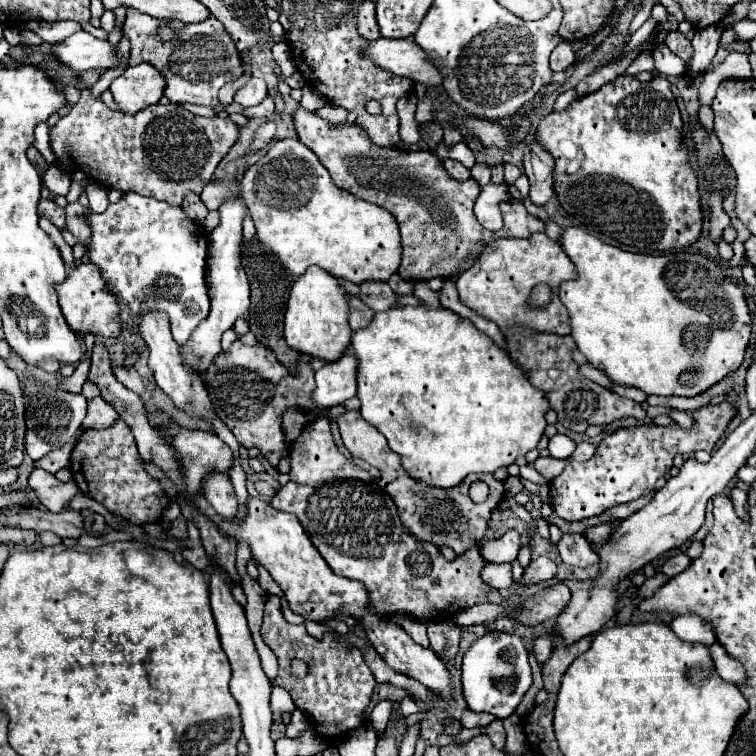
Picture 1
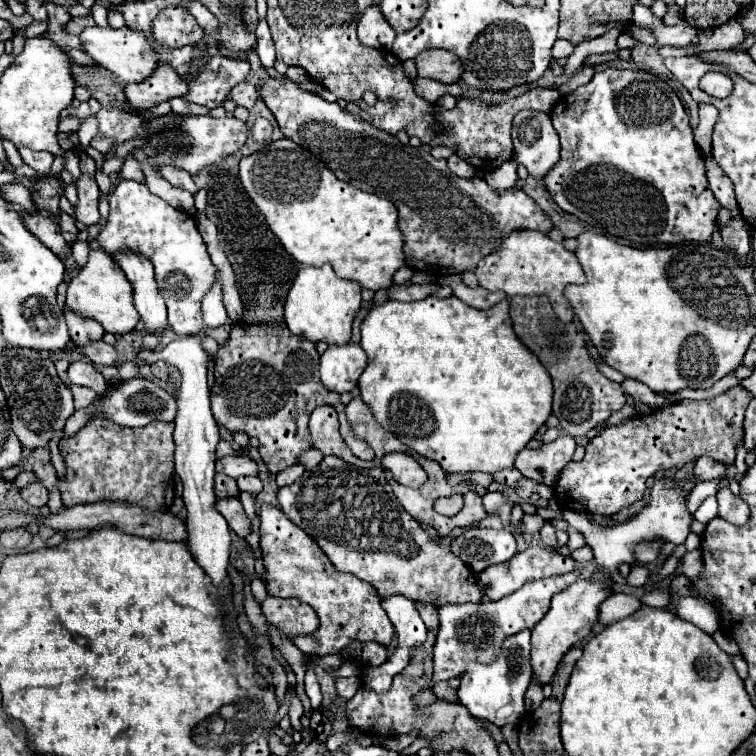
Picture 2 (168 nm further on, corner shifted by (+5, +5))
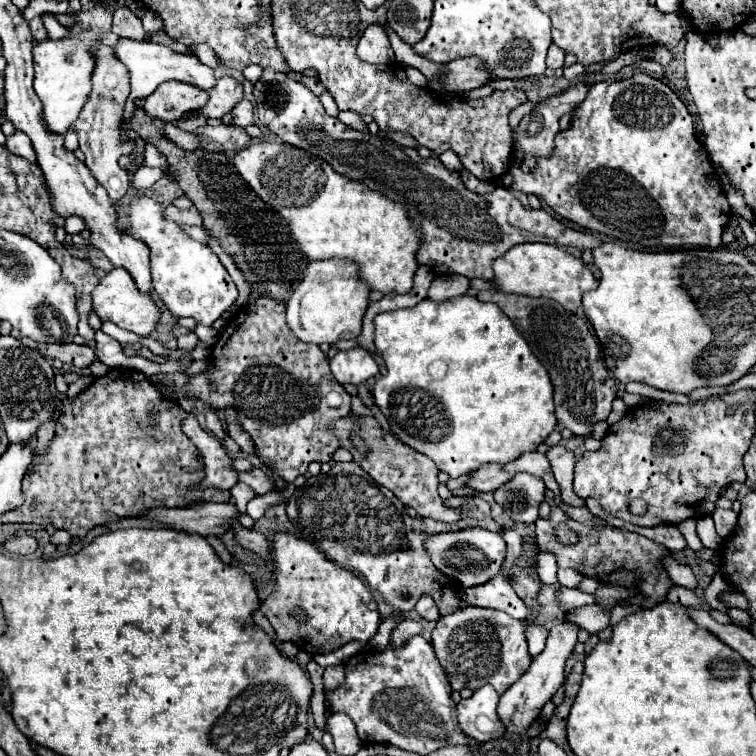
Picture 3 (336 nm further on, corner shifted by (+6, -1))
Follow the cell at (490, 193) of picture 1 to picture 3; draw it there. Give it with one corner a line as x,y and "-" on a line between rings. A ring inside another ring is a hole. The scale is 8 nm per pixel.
635,72
621,80
603,80
591,86
585,102
573,112
573,124
555,136
555,152
543,160
537,160
535,170
523,174
519,168
511,168
513,190
535,194
559,216
625,240
641,244
643,248
719,248
721,234
731,218
729,202
721,190
719,174
709,162
703,144
695,138
693,118
679,96
661,80
649,74
-
627,208
643,208
645,216
627,222
623,218

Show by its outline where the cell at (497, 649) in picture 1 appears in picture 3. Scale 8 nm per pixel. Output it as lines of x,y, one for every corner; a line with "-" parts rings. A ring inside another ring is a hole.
489,684
475,690
469,700
461,700
457,704
461,732
479,744
503,736
503,722
495,712
497,702
499,694

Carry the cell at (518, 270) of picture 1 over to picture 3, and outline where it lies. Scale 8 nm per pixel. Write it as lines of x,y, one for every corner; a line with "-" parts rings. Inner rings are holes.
519,244
497,258
493,270
493,282
499,290
531,298
551,298
559,302
567,312
575,312
581,306
581,296
589,290
595,290
599,284
581,258
575,258
567,250
551,244

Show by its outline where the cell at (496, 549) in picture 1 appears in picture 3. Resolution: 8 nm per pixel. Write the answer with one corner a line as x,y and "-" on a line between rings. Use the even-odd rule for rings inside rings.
465,528
459,532
441,532
427,536
425,552
431,556
435,568
439,568
445,576
451,576
461,588
471,588
485,584
491,580
505,560
505,540
497,532
489,532
483,528

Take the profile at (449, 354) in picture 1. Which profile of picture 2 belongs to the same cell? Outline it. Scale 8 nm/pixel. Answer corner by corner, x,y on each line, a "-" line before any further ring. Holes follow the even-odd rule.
428,296
420,302
384,302
378,304
370,310
370,314
366,316
366,320
360,326
360,346
364,348
366,356
368,356
368,366
362,372
360,380
358,380
358,388
360,388
360,398
368,404
368,408
372,410
372,414
376,416
376,420
380,422
380,426
384,426
384,430
390,432
390,410
392,410
392,434
396,434
396,438
400,438
402,444
406,444
410,450
418,452
420,456
438,462
444,472
498,472
504,468
512,468
516,454
520,452
520,448
524,448
534,434
538,432
538,428
546,422
546,418
552,412
552,380
548,376
548,372
544,370
544,366
538,362
538,358
534,354
530,354
522,342
516,338
512,324
510,324
510,316
508,316
508,302
502,300
496,306
492,306
490,310
476,310
470,308
468,304
460,302
456,296
450,298
434,298

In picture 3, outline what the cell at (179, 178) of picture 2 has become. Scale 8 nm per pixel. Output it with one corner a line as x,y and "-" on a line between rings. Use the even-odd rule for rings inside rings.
147,144
145,150
147,150
145,152
147,154
147,166
165,166
165,162
167,162
165,156
153,144

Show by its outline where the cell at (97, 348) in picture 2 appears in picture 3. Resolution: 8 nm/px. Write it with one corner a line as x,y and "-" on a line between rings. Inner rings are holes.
37,342
39,354
51,358
51,360
61,360
65,364
71,364
75,368
87,368
93,360
97,360
95,350
89,346
79,346
79,344
47,344
47,342

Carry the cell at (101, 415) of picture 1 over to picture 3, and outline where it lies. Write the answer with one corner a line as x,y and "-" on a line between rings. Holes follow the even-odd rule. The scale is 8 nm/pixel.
187,414
185,424
183,424
183,432
199,448
199,452
205,460
207,478
201,482
201,486
203,488
215,486
221,490
229,490
231,486
235,486
239,480
239,472
231,470
233,460
229,458
227,450
221,446
221,442
217,438
209,436
205,430
201,430
201,426
193,414

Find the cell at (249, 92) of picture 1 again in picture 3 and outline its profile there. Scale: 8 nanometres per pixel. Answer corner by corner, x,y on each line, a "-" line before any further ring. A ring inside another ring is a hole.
241,100
235,108
233,108
233,124
235,126
251,126
255,124
255,114
253,114
253,104
249,100

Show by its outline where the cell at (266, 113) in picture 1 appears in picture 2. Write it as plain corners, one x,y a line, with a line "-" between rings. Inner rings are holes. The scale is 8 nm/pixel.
260,20
258,22
258,28
256,28
256,52
258,52
260,62
262,62
264,68
274,68
274,62
276,62
274,42
270,38
268,24
264,20

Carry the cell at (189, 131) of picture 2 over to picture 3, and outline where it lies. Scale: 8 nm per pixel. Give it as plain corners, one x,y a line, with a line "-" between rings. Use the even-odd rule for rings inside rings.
209,126
195,132
201,138
201,146
207,151
236,152
249,146
249,134
239,126

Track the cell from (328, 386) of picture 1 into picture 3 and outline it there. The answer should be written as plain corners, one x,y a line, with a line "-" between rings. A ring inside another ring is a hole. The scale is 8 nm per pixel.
355,346
347,352
337,352
331,360
331,372
339,384
363,384
379,374
379,366
371,352

